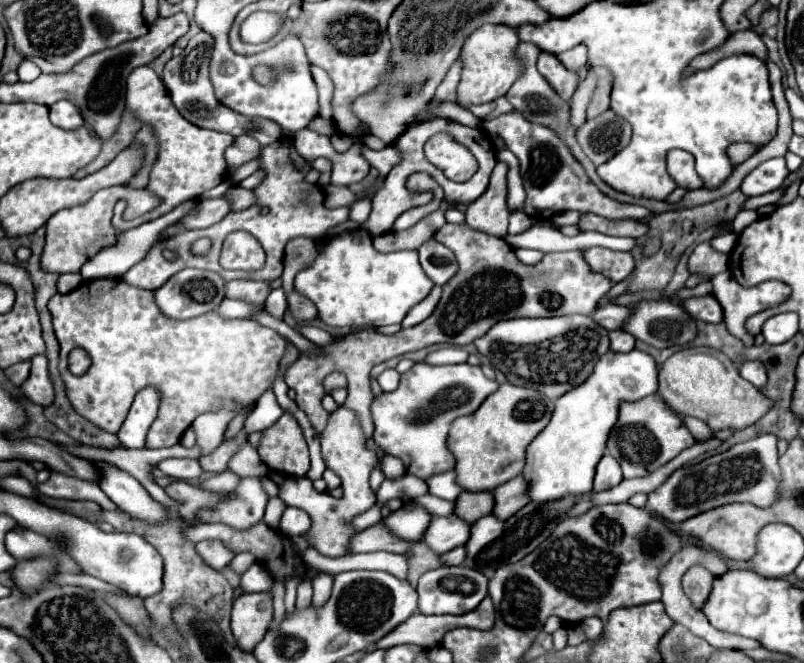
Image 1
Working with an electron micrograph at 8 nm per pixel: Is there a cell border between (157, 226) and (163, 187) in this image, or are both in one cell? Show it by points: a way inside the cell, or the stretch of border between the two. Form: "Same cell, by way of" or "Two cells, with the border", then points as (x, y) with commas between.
Two cells, with the border (121, 232), (129, 231), (148, 221), (162, 217), (166, 213), (171, 213), (178, 205), (186, 201), (195, 200)

